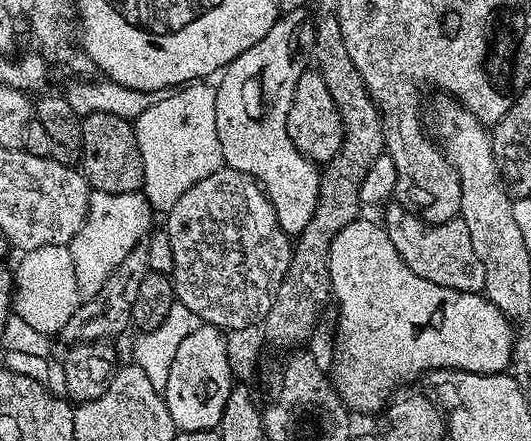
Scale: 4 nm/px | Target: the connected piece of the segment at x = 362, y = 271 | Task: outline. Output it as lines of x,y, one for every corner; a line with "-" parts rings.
357,217
348,225
344,225
344,229
340,229
340,233
334,235
332,249
330,250
330,289
336,303
338,299
338,348
334,351
332,385
338,390
338,395
346,402
346,406
350,408
351,412
381,412
391,402
392,396
395,394
393,391
397,387
402,387
405,383
410,383
413,379
420,378
425,371
427,373
435,371
467,371
468,373
496,375
505,372
510,366
515,333
512,320
498,309
496,305
492,305
485,294
473,295
472,293
464,293
456,289
448,289
444,285
436,285
436,281
424,281
424,277
419,277
417,273
412,273
412,269
408,269
408,265
404,265
404,257
400,257
400,253
396,253
396,245
392,245
386,228
381,222
373,223
370,219

